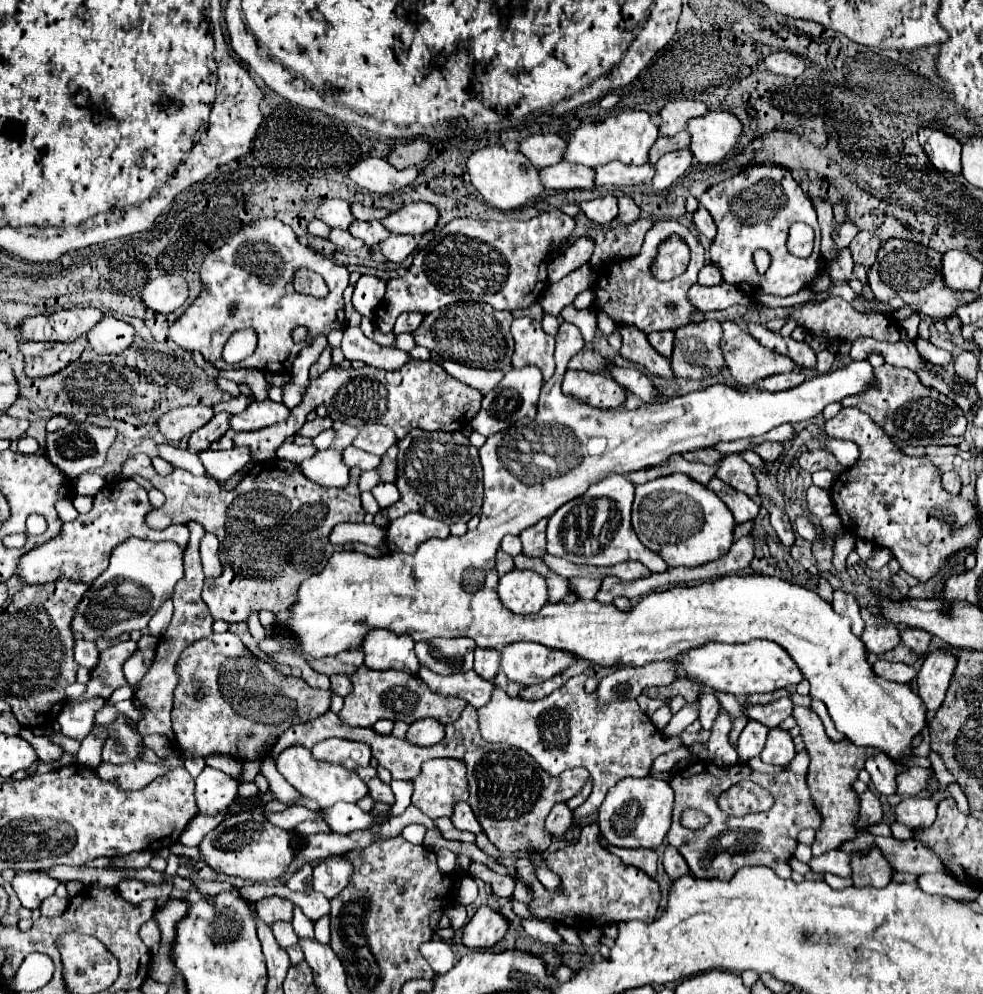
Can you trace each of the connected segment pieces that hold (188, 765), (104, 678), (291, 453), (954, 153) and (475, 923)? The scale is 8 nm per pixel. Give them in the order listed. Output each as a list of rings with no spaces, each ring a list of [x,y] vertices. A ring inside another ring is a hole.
[[[196,757],[192,759],[185,759],[184,766],[193,777],[193,779],[196,779],[206,766],[206,763],[204,758]]]
[[[129,639],[119,643],[119,645],[109,647],[107,651],[103,651],[99,665],[97,665],[97,667],[93,669],[93,673],[91,673],[91,679],[89,679],[89,683],[87,683],[85,695],[77,699],[67,698],[65,705],[73,701],[91,699],[91,697],[108,699],[115,689],[126,685],[127,681],[125,675],[123,675],[123,663],[125,663],[134,652],[134,648],[129,649],[129,647],[137,647],[137,643]]]
[[[283,443],[279,449],[277,449],[277,457],[281,459],[287,459],[287,461],[293,461],[293,463],[301,463],[309,457],[313,457],[317,453],[317,449],[313,445],[307,445],[307,447],[301,447],[301,445],[295,445],[295,443]]]
[[[919,129],[919,143],[939,171],[961,175],[961,145],[957,139],[935,129]]]
[[[481,905],[473,919],[463,929],[463,943],[467,947],[493,947],[509,931],[509,921],[493,907]]]

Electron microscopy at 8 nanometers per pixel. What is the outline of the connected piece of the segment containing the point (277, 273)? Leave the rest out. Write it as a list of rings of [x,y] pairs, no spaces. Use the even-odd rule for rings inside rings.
[[[259,219],[255,223],[249,223],[249,225],[241,227],[239,233],[229,237],[221,249],[207,253],[205,261],[201,265],[201,279],[203,279],[201,295],[171,325],[169,337],[179,347],[183,347],[187,351],[201,353],[205,357],[205,361],[209,361],[217,369],[249,369],[249,357],[243,359],[241,363],[235,363],[235,365],[225,363],[223,357],[221,357],[223,345],[227,343],[229,335],[233,331],[243,329],[243,327],[255,329],[257,339],[259,339],[257,349],[251,355],[251,369],[259,369],[259,371],[267,371],[267,373],[291,373],[293,361],[297,359],[299,351],[305,349],[305,345],[309,345],[309,341],[313,341],[319,335],[329,335],[331,329],[345,329],[347,327],[347,321],[345,321],[341,309],[343,309],[343,291],[349,285],[349,271],[345,267],[333,263],[331,259],[323,257],[321,253],[311,251],[307,245],[303,245],[295,237],[295,233],[291,231],[289,225],[285,225],[277,219]],[[303,267],[319,273],[321,277],[325,277],[325,283],[329,285],[329,295],[325,299],[315,299],[315,297],[295,293],[293,273],[297,269],[303,269]],[[297,325],[305,325],[309,329],[309,337],[303,343],[293,343],[293,339],[291,339],[291,331]]]

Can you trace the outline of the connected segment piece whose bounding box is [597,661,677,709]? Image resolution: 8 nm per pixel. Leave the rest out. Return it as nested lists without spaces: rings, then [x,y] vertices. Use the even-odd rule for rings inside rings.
[[[657,661],[643,667],[625,667],[609,673],[599,681],[597,703],[601,709],[613,701],[637,699],[647,687],[669,685],[677,677],[673,661]]]

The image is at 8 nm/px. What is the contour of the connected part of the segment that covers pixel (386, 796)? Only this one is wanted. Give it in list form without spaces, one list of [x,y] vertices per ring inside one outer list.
[[[361,767],[361,769],[357,769],[357,775],[367,783],[369,795],[371,795],[375,801],[385,803],[385,805],[393,805],[393,803],[395,803],[395,797],[393,797],[391,787],[385,785],[385,783],[377,777],[377,773],[375,773],[373,767]]]

